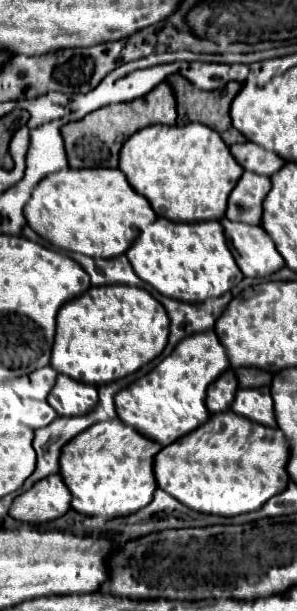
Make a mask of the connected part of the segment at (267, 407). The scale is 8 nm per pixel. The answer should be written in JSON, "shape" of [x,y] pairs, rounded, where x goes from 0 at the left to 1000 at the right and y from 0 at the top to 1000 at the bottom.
{"shape":[[[865,633],[865,637],[805,637],[791,646],[791,656],[778,669],[859,692],[933,699],[926,676],[919,676],[919,653],[906,633]]]}

